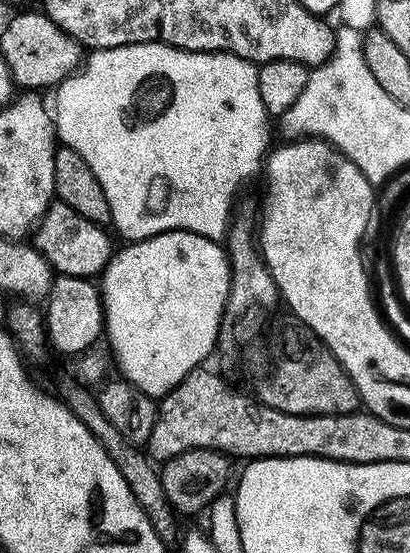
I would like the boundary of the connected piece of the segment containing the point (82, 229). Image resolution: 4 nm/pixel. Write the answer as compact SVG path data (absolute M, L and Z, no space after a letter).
M53 201L34 228L34 246L53 272L87 279L99 276L114 254L112 239L104 231L107 230L101 224L86 221L86 217L78 217L70 205Z

